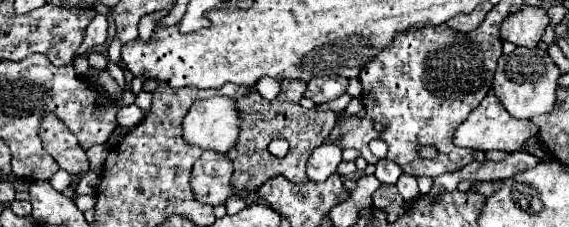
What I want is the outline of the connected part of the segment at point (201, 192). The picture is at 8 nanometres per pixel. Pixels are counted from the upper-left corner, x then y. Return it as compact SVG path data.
M204 151L192 169L192 191L196 199L210 205L224 205L232 195L246 199L250 191L236 189L230 183L232 171L234 167L228 155Z

